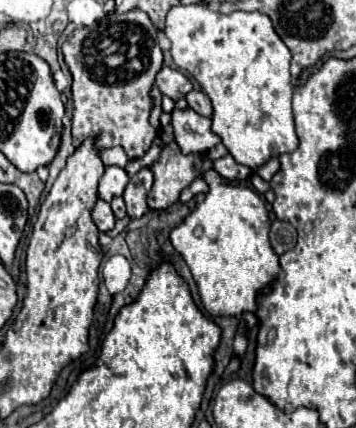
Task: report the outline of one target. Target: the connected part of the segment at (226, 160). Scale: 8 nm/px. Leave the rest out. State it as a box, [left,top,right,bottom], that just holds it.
[212,155,252,181]

